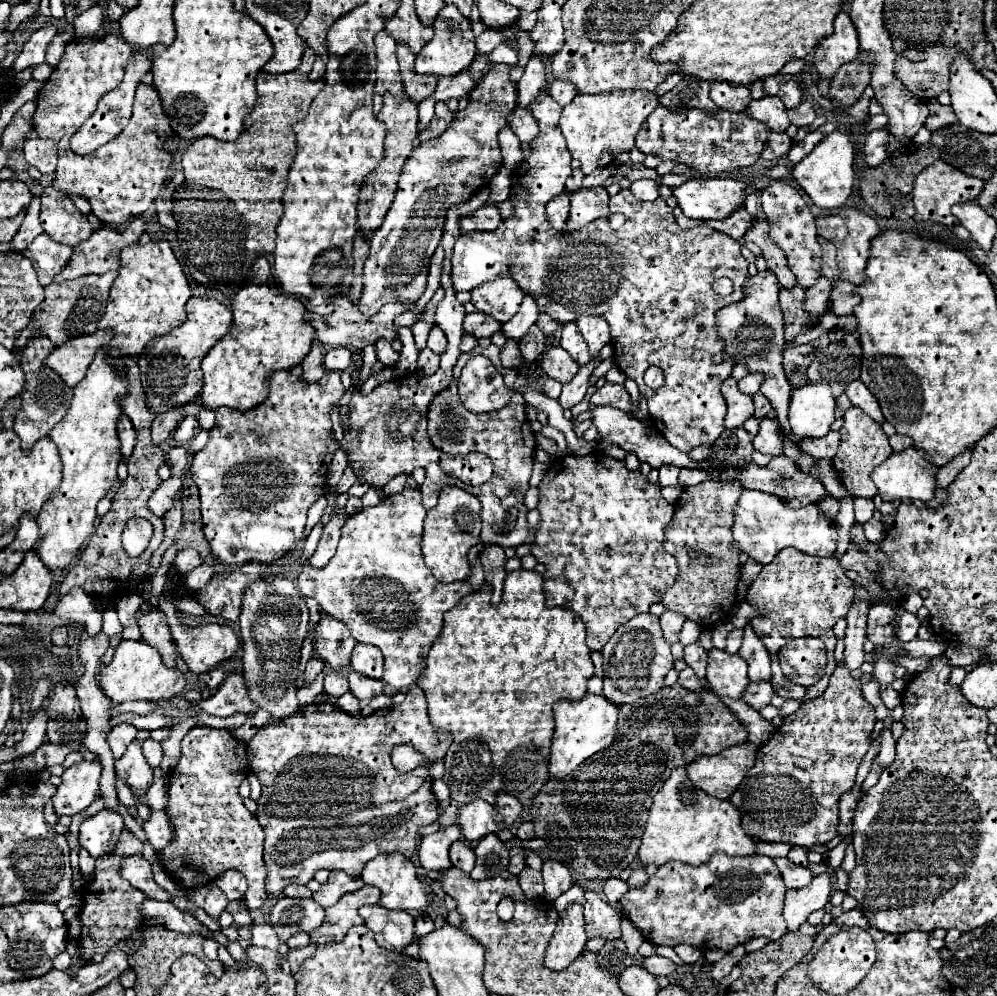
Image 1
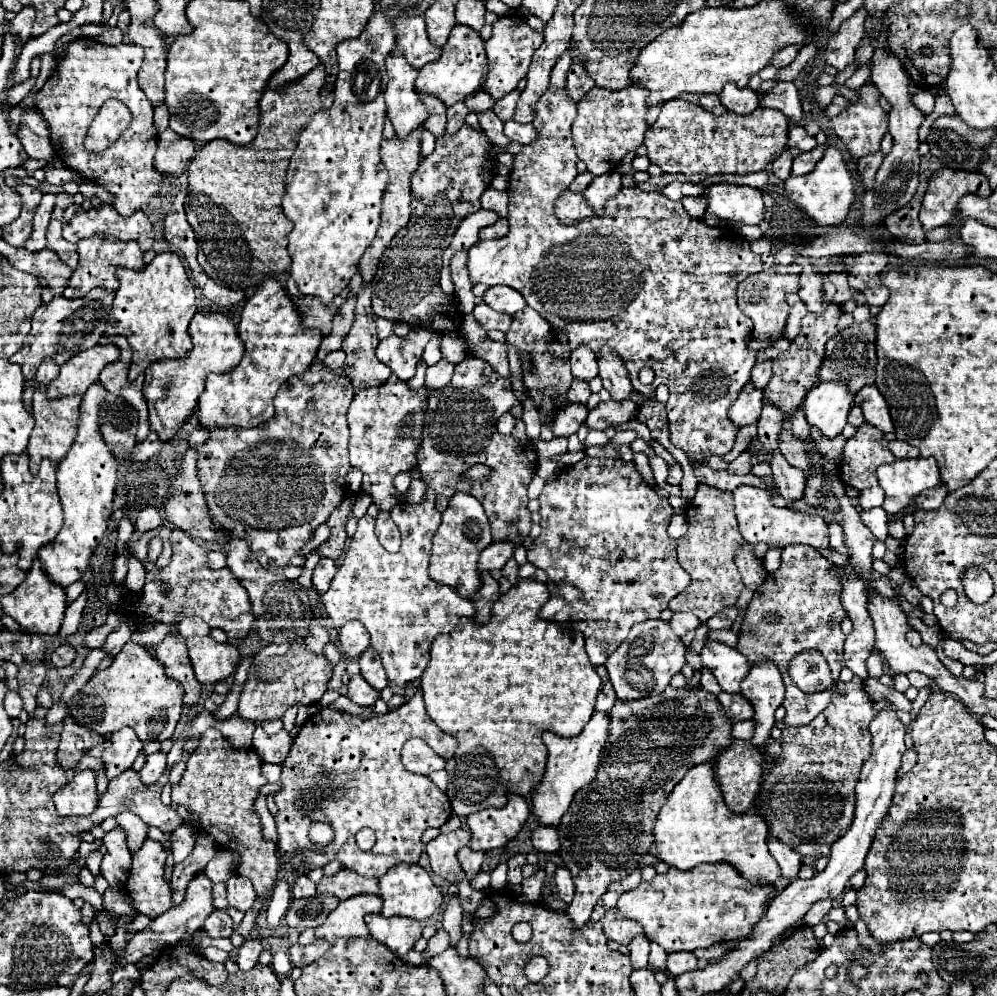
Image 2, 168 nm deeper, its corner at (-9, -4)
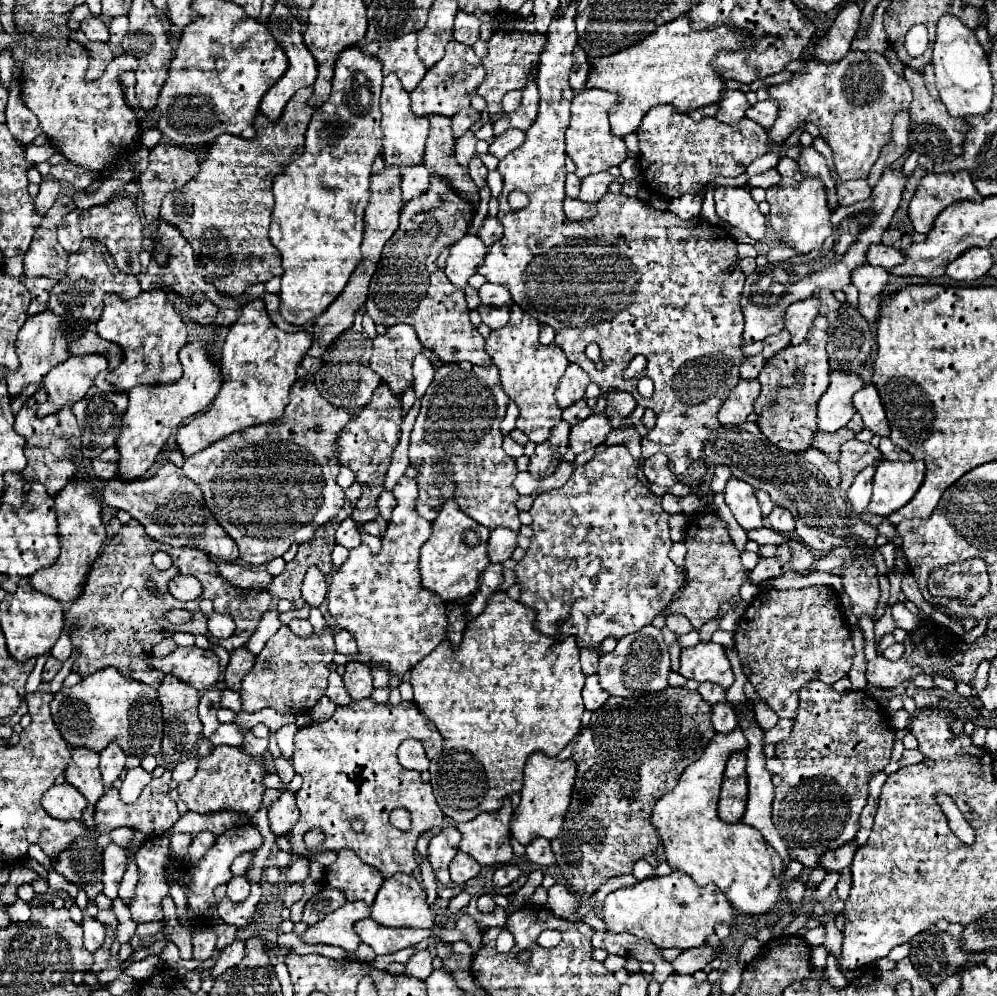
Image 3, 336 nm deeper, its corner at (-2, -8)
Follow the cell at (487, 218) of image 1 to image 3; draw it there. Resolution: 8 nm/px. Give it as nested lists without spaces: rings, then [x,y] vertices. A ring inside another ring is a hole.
[[[487,216],[487,218],[483,220],[483,226],[479,228],[477,236],[483,240],[485,246],[491,246],[491,244],[495,244],[495,242],[503,236],[503,226],[501,226],[501,222],[499,222],[497,218]]]

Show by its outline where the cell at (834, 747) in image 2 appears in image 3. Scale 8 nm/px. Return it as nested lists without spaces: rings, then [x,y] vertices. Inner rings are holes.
[[[811,682],[807,684],[807,688],[803,688],[803,692],[799,692],[799,708],[797,708],[797,716],[793,720],[793,730],[791,730],[791,736],[777,742],[775,744],[775,756],[779,760],[783,760],[783,772],[781,774],[775,774],[773,776],[773,792],[775,792],[775,800],[773,800],[773,820],[775,820],[775,826],[779,828],[779,834],[783,836],[783,840],[787,842],[787,848],[789,848],[789,854],[791,858],[799,860],[805,868],[815,868],[819,866],[821,862],[821,856],[827,852],[827,850],[837,850],[845,844],[849,844],[857,830],[859,830],[859,814],[863,810],[863,806],[867,804],[867,784],[871,780],[871,776],[879,770],[883,770],[887,764],[889,764],[889,758],[891,758],[891,752],[893,752],[893,742],[895,742],[895,736],[893,736],[893,728],[883,712],[883,708],[879,706],[879,702],[871,700],[865,692],[857,692],[857,690],[851,690],[851,692],[835,692],[831,686],[823,684],[823,682]]]

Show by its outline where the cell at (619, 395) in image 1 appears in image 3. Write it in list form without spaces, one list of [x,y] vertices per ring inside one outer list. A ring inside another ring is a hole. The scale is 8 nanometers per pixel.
[[[591,414],[587,420],[581,420],[571,428],[569,436],[569,448],[575,454],[581,454],[589,448],[595,448],[605,442],[607,434],[611,432],[611,426],[607,424],[605,414]]]

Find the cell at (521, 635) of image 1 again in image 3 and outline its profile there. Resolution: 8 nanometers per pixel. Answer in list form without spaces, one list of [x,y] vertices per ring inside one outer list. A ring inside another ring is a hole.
[[[495,592],[487,598],[487,606],[485,610],[467,622],[467,628],[463,632],[463,640],[457,648],[453,650],[447,650],[447,642],[443,640],[439,644],[439,648],[435,648],[435,652],[431,652],[429,656],[425,656],[419,664],[415,664],[415,668],[411,670],[411,678],[409,678],[409,684],[413,686],[413,694],[415,694],[415,704],[417,708],[421,710],[423,716],[427,716],[439,730],[439,734],[443,736],[445,744],[443,744],[443,752],[431,762],[429,766],[429,774],[431,774],[431,786],[433,786],[433,796],[441,808],[441,812],[451,818],[453,822],[469,822],[473,820],[477,814],[481,812],[495,812],[501,808],[503,804],[503,798],[505,796],[511,796],[513,792],[519,792],[521,790],[521,782],[523,782],[523,768],[525,768],[525,762],[527,758],[533,754],[533,752],[543,752],[547,756],[557,756],[575,736],[577,732],[581,730],[581,716],[583,716],[583,698],[581,698],[581,690],[583,690],[583,684],[585,684],[585,676],[581,672],[581,665],[579,661],[580,648],[577,644],[577,640],[570,636],[562,641],[549,638],[545,634],[541,634],[539,630],[533,628],[533,622],[535,622],[535,612],[531,612],[529,608],[523,608],[521,602],[517,600],[511,600],[505,592]]]

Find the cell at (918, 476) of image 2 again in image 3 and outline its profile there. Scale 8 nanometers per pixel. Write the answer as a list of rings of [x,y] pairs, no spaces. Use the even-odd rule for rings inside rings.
[[[887,462],[877,466],[873,478],[873,496],[869,510],[877,516],[889,516],[891,512],[903,508],[919,490],[925,478],[925,462]]]

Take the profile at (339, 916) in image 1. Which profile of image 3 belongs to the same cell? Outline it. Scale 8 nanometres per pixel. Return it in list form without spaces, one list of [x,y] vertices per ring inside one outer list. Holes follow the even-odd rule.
[[[361,900],[347,902],[333,914],[327,914],[323,920],[309,926],[299,938],[307,944],[329,944],[339,946],[345,952],[355,952],[361,940],[355,936],[353,924],[361,918],[367,918],[369,914],[369,906],[365,906]]]

